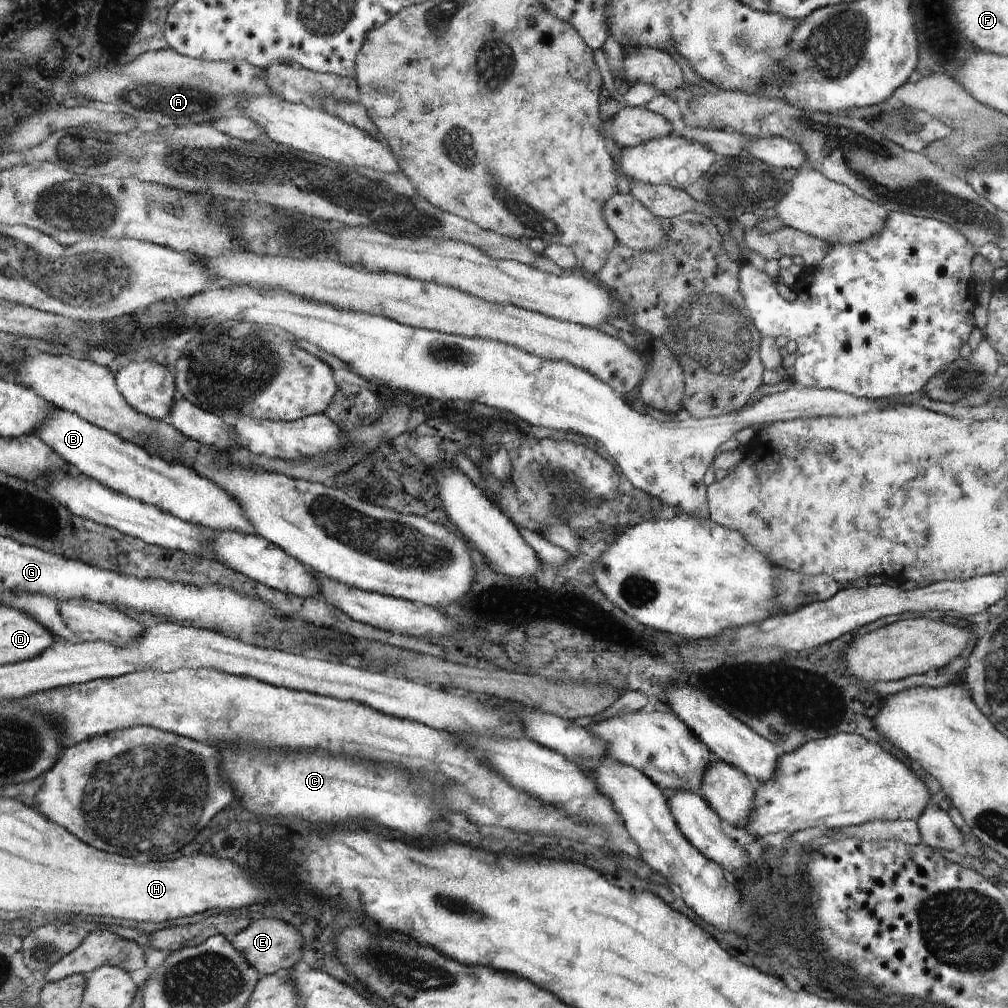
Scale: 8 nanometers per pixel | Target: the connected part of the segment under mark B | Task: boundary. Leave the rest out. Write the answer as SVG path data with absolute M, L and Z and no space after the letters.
M50 408L35 434L68 466L120 494L160 507L185 522L197 523L208 530L257 534L257 528L245 514L242 504L228 490L222 490L222 486L192 468L158 458L120 435L86 422L73 411Z

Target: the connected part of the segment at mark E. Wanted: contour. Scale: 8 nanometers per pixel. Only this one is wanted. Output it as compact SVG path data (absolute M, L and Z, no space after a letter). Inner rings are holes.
M258 918L251 920L250 924L232 936L229 940L245 959L250 967L256 968L261 976L274 975L278 970L290 971L294 964L302 958L302 936L294 926L280 922L280 920L270 920L270 918Z

